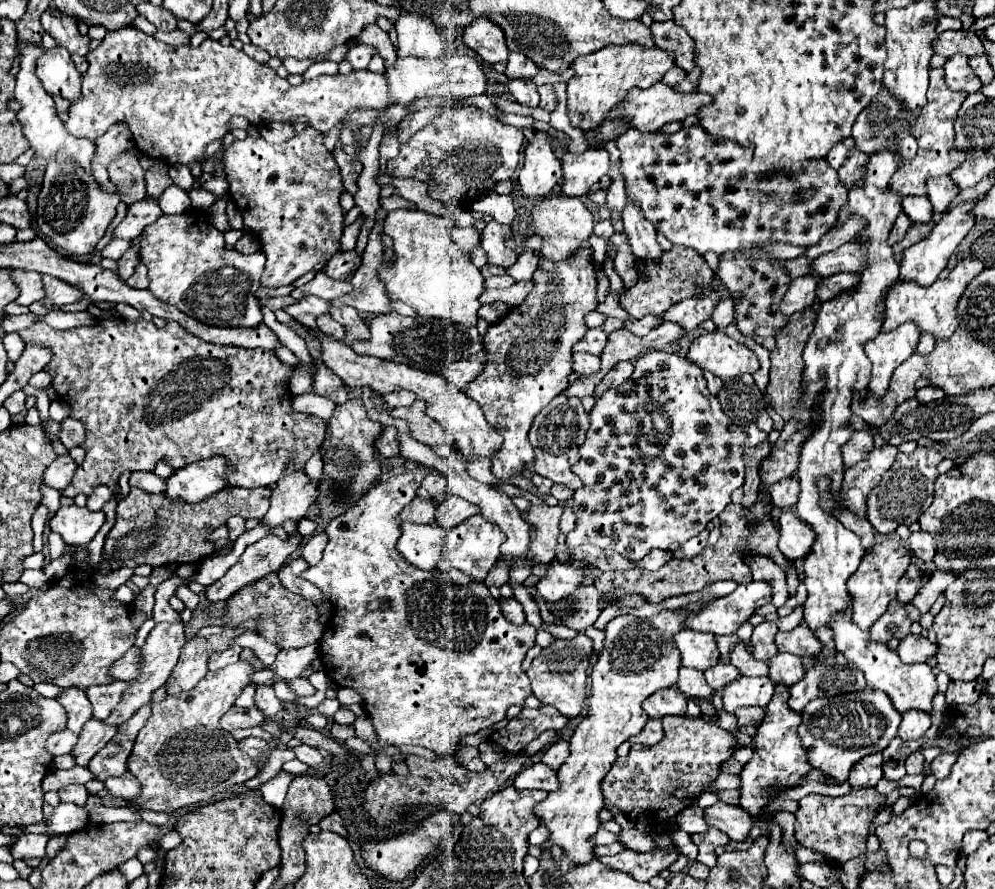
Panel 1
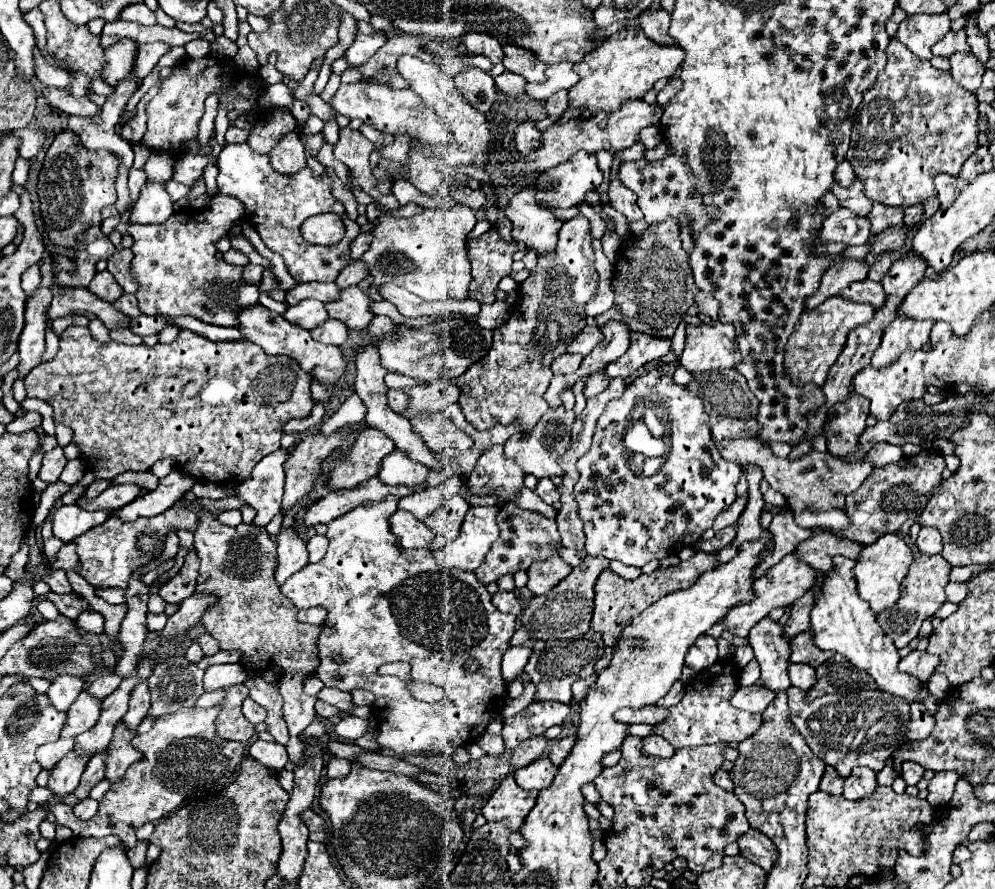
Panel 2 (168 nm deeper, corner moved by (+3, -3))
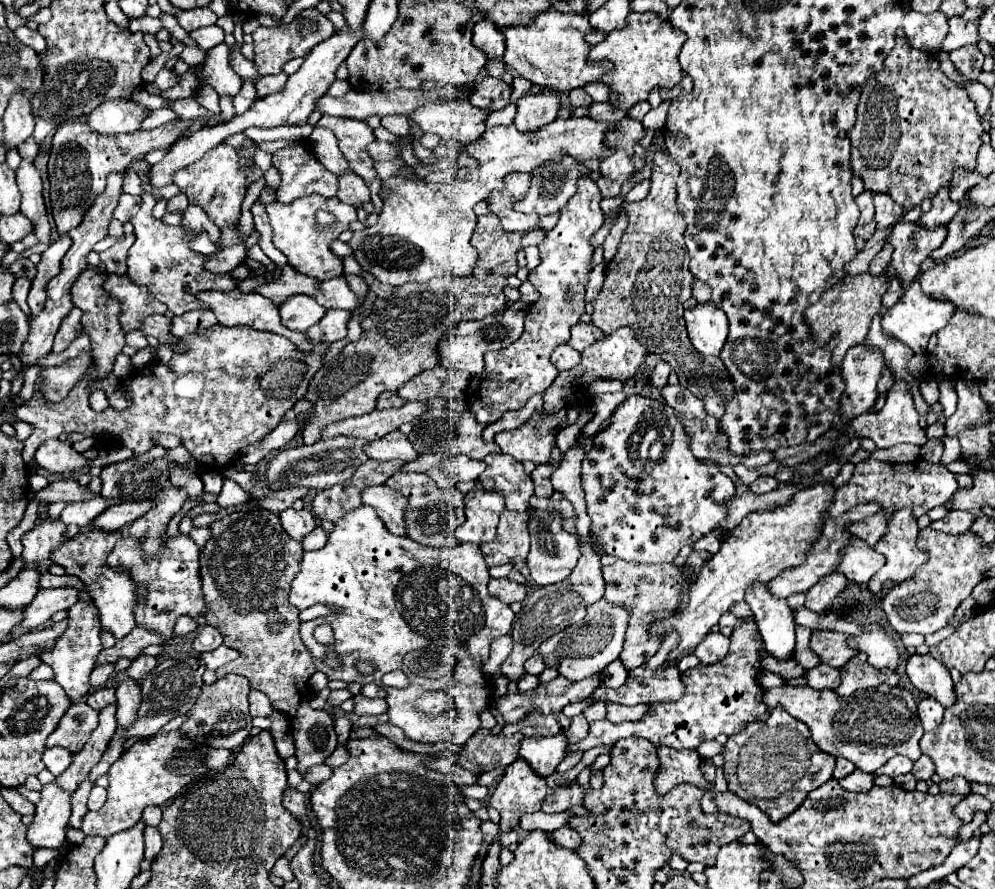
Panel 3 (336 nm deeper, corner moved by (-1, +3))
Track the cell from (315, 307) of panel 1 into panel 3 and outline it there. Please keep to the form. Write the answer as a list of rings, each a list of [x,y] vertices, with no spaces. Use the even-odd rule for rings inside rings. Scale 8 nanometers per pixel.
[[[291,295],[289,299],[285,299],[279,305],[279,313],[281,313],[281,321],[287,329],[305,333],[311,325],[315,325],[323,317],[325,309],[319,307],[319,303],[315,303],[313,297]]]

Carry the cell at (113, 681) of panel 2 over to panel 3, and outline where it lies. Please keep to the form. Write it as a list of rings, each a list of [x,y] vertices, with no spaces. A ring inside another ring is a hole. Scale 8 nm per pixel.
[[[113,687],[97,689],[97,691],[93,691],[93,693],[87,697],[85,703],[87,703],[91,709],[95,709],[95,711],[101,711],[101,709],[107,707],[107,705],[115,705],[115,703],[117,703],[117,699],[115,699],[115,689],[113,689]]]

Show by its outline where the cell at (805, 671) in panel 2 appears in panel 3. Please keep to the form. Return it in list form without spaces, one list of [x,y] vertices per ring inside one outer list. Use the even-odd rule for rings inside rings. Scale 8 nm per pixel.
[[[819,665],[815,669],[809,669],[805,673],[805,679],[809,683],[809,687],[817,689],[817,691],[823,691],[823,689],[835,689],[839,683],[841,683],[841,677],[839,677],[839,669],[833,669],[833,667],[827,667],[827,665]]]

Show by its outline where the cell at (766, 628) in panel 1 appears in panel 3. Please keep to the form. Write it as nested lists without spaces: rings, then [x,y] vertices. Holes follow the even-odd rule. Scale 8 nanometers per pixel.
[[[833,571],[831,575],[823,577],[815,587],[811,587],[811,591],[807,591],[807,601],[805,607],[815,611],[815,613],[823,613],[825,607],[831,605],[831,601],[847,587],[847,577]]]

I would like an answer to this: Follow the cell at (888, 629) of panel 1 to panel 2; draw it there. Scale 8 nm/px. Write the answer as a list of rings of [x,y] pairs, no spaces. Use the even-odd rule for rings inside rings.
[[[923,553],[915,555],[915,559],[909,567],[909,573],[901,583],[899,601],[891,609],[885,609],[883,613],[877,615],[879,627],[885,631],[887,637],[893,639],[893,643],[897,647],[905,647],[911,639],[915,639],[923,619],[931,617],[945,603],[943,589],[949,583],[949,571],[951,571],[951,565],[947,565],[947,561],[943,561],[941,555],[935,555],[935,557],[923,555]]]

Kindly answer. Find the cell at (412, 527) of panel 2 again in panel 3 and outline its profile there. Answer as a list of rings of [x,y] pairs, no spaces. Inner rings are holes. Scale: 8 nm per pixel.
[[[387,485],[365,487],[361,491],[361,501],[363,505],[369,505],[377,511],[379,519],[385,523],[389,533],[405,535],[405,521],[403,521],[405,499],[399,497],[395,489],[389,489]]]

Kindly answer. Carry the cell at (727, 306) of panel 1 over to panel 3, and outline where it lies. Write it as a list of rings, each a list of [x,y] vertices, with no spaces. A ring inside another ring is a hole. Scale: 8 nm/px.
[[[695,279],[695,283],[693,283],[693,297],[699,301],[699,303],[707,303],[709,299],[711,299],[711,289],[705,285],[705,283],[701,283],[701,281],[697,281]]]

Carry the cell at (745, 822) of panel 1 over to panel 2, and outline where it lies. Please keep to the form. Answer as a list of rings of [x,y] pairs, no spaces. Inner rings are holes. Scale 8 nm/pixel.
[[[749,829],[741,837],[737,837],[737,845],[743,857],[761,865],[765,871],[769,871],[769,867],[775,863],[775,845],[757,829]]]

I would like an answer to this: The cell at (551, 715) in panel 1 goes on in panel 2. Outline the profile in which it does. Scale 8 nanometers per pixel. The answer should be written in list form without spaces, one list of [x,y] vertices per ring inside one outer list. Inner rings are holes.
[[[553,701],[531,703],[527,709],[503,721],[503,741],[507,749],[515,749],[521,741],[545,733],[553,725],[561,725],[569,715],[569,705]]]

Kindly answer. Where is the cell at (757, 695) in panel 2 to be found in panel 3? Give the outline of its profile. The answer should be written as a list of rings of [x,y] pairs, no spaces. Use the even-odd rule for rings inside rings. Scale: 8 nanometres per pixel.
[[[785,685],[767,689],[763,699],[769,709],[781,705],[791,717],[803,721],[811,729],[811,739],[821,751],[833,757],[845,757],[865,773],[873,773],[895,755],[905,755],[911,761],[921,755],[919,739],[925,731],[917,715],[917,703],[913,695],[901,687],[879,685],[875,691],[859,691],[853,697],[841,697],[835,691],[815,691],[809,685]]]

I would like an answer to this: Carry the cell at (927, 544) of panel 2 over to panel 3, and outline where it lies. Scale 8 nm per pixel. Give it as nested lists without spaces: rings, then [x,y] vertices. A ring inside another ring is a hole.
[[[951,511],[947,517],[939,519],[939,521],[933,521],[931,527],[935,531],[943,531],[943,533],[951,533],[951,535],[957,535],[957,533],[963,533],[963,531],[969,531],[971,525],[973,525],[973,515],[967,513],[967,511]]]

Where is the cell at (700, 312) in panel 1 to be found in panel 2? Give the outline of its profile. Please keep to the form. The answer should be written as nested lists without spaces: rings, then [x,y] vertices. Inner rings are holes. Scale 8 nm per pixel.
[[[639,331],[631,333],[629,351],[623,357],[619,357],[617,361],[607,365],[607,375],[627,379],[639,367],[667,355],[669,349],[671,349],[671,337],[657,337],[657,335],[647,335],[647,333],[639,333]]]

